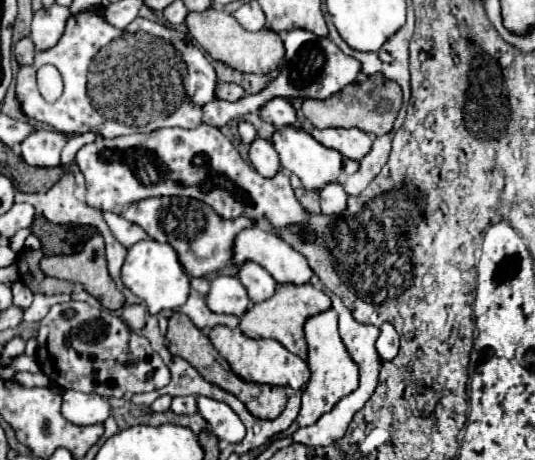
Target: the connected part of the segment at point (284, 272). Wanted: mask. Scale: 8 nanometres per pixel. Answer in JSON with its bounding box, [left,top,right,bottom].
[231,224,313,284]

